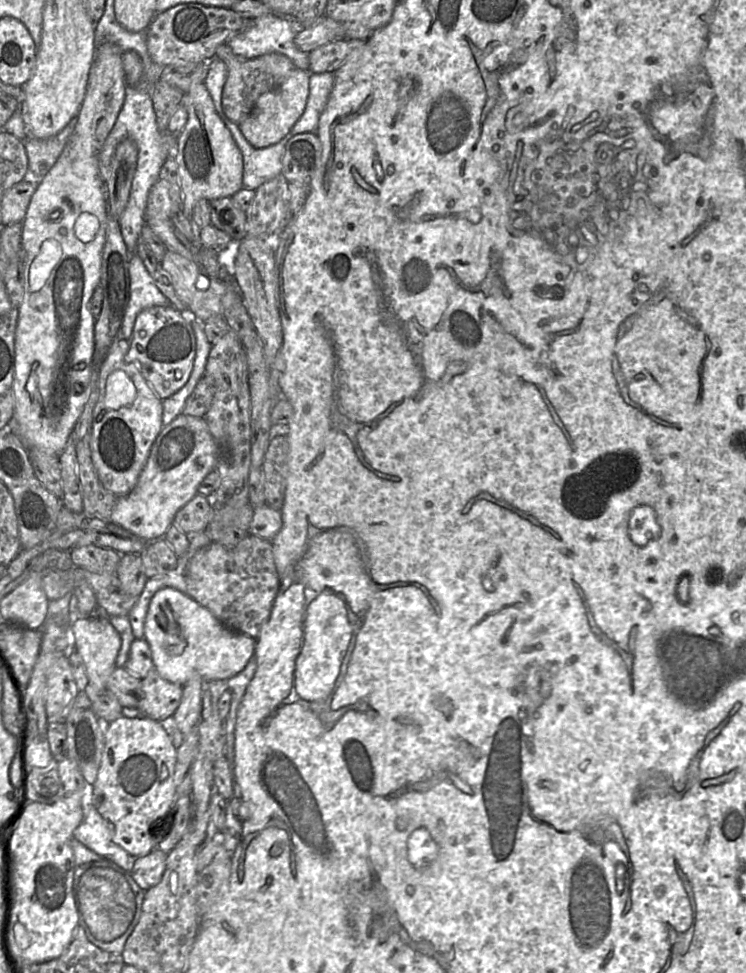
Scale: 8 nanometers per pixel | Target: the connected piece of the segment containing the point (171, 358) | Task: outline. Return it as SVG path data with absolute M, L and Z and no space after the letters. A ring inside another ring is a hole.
M154 306L142 310L135 322L129 343L129 358L139 367L141 374L155 394L166 400L188 382L196 357L196 335L191 321L173 306Z

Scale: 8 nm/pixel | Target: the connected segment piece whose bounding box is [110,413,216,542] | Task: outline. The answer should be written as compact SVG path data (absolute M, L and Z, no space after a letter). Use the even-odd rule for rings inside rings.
M181 413L165 426L151 447L147 463L142 470L137 485L126 496L119 497L112 511L110 521L132 532L147 542L164 537L174 524L178 511L197 494L203 479L216 468L216 445L204 417L194 417Z

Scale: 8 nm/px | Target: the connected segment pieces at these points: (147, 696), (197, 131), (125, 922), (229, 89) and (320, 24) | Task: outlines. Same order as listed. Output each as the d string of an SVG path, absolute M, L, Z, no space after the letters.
M155 670L151 671L141 680L142 698L135 710L127 710L125 717L147 717L161 722L173 716L178 708L183 695L183 686L171 683L163 679Z
M198 83L185 92L181 106L187 111L188 118L186 125L180 135L177 137L174 157L178 164L182 192L183 192L183 214L192 219L196 203L201 199L208 201L224 197L232 197L243 187L243 156L235 143L229 129L224 124L215 110L213 100L206 88L205 83Z
M75 838L71 846L75 859L73 895L78 924L92 944L108 953L121 955L140 919L146 892L138 886L130 872L91 851Z
M222 44L217 48L215 58L223 61L227 67L222 107L225 115L236 124L246 119L262 94L279 86L296 68L294 63L283 54L269 53L247 59L236 55L227 44Z
M325 14L312 26L299 28L294 43L303 52L310 53L328 43L346 39L343 27Z

